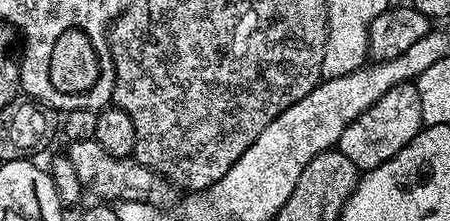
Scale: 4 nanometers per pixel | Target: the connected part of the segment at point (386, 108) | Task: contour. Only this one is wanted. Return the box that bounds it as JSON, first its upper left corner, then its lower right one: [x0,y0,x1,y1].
[337,82,423,172]

